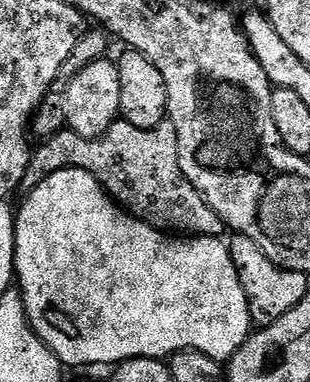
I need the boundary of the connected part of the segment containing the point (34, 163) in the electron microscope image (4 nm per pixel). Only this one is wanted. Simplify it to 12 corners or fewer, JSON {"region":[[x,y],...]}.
{"region":[[120,118],[32,151],[22,187],[66,168],[119,207],[187,238],[225,225],[179,165],[177,130]]}

